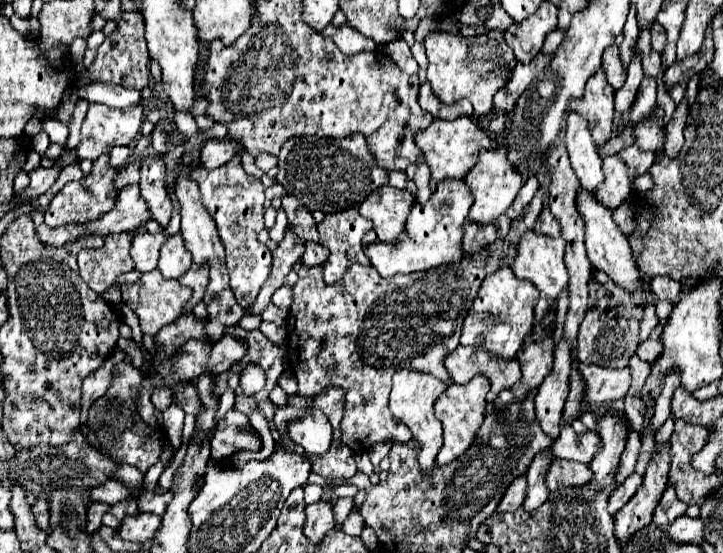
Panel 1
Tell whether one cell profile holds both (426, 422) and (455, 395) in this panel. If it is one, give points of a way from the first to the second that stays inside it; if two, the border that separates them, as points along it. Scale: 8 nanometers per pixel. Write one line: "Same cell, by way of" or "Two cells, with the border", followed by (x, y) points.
Two cells, with the border (437, 466), (436, 457), (443, 445), (443, 427), (442, 422), (435, 416), (434, 405), (438, 397), (441, 397), (442, 393), (446, 392), (447, 386)

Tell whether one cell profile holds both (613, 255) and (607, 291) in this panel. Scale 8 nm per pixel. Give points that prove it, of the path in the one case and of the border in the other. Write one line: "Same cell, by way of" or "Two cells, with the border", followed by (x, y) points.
Two cells, with the border (593, 268), (603, 271), (607, 276), (611, 277), (611, 280), (614, 280), (615, 284), (630, 292), (632, 301), (636, 305), (645, 306)

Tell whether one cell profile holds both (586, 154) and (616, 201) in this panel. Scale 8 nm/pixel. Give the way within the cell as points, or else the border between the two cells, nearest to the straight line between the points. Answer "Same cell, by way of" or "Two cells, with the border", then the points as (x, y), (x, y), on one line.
Two cells, with the border (593, 192), (597, 191), (598, 187), (602, 185), (602, 183), (605, 181), (605, 173), (602, 167), (603, 158)

